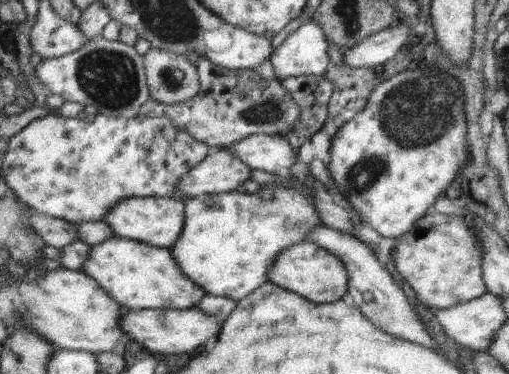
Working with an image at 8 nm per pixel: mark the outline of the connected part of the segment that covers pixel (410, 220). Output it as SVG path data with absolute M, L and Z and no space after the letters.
M425 67L394 73L378 83L361 112L338 128L329 149L329 175L354 213L382 236L399 237L432 211L440 195L457 177L468 157L467 119L460 81L447 71Z

